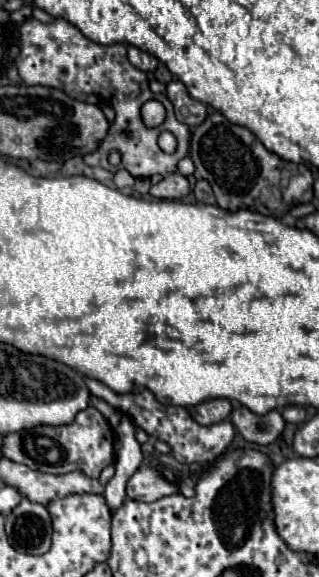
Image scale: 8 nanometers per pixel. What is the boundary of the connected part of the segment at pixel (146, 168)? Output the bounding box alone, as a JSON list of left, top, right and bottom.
[16,17,190,177]

